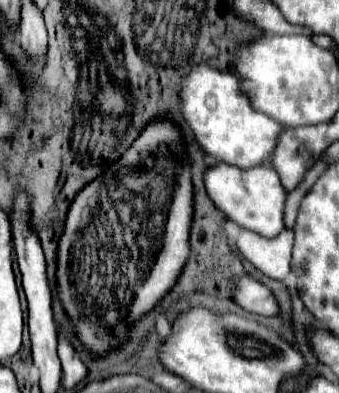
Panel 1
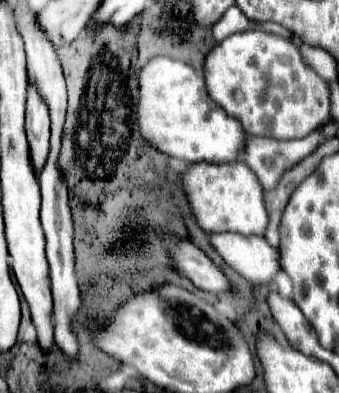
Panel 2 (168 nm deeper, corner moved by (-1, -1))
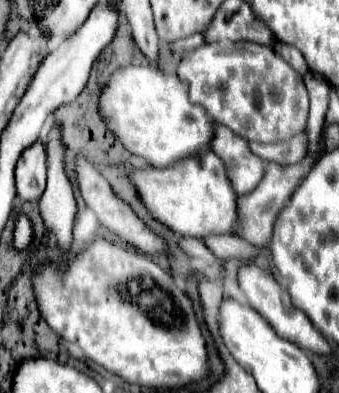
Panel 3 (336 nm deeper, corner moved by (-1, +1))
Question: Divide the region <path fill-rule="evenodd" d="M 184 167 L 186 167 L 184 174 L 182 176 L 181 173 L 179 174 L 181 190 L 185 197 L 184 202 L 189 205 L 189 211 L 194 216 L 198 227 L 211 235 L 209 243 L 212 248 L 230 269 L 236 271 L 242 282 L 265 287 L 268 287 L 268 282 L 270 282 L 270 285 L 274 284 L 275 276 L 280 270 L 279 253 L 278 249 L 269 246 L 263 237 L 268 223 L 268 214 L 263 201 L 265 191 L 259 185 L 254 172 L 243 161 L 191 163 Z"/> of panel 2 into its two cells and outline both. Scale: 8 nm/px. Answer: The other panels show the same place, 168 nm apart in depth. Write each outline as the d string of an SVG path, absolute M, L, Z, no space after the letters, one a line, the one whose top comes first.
M232 161L223 163L191 163L186 164L184 174L179 174L181 190L185 197L185 203L189 205L196 220L196 224L204 232L212 235L214 233L231 232L242 236L252 237L253 235L263 236L268 223L268 214L265 209L263 195L265 191L259 185L254 172L248 168L243 161Z
M231 232L214 233L209 237L212 248L220 255L230 269L236 271L242 282L250 285L262 285L268 287L274 284L275 276L280 270L278 249L268 245L263 236L242 236Z

